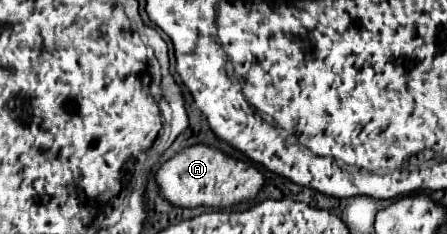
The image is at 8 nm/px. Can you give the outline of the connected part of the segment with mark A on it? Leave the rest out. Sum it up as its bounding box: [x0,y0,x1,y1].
[156,145,264,207]

